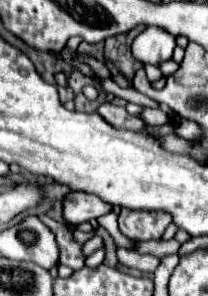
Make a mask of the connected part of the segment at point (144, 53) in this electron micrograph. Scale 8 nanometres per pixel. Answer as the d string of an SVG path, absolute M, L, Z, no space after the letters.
M146 28L138 34L132 42L132 54L142 64L154 64L158 66L164 60L172 58L176 40L170 32L164 32L162 28Z

